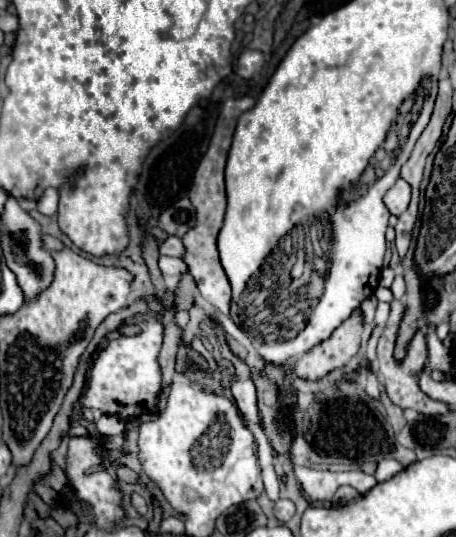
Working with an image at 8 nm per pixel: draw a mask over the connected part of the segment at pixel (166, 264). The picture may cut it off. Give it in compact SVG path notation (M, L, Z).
M159 256L159 268L163 272L165 284L169 290L175 288L175 280L179 280L179 276L183 272L187 272L187 266L183 264L181 258L173 258L173 256Z

